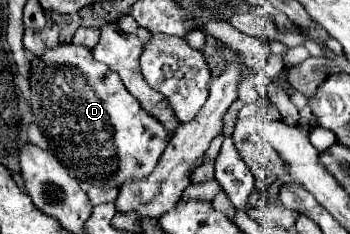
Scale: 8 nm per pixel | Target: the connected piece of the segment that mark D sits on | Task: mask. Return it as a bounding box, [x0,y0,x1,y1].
[28,41,170,189]

